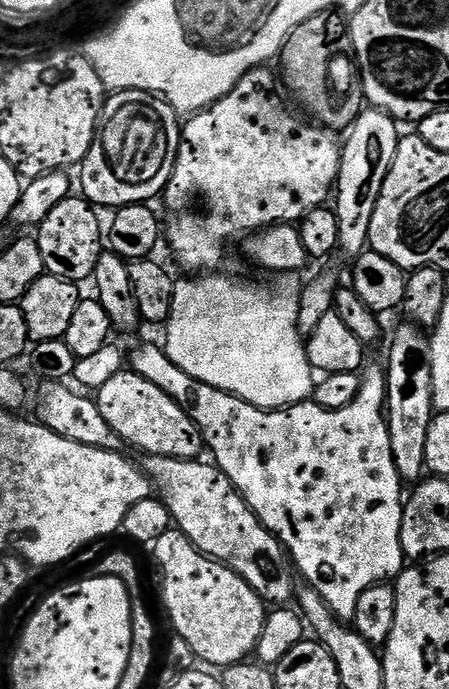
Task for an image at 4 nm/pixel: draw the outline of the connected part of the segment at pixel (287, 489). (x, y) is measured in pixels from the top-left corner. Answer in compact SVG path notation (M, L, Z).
M159 343L144 344L141 348L134 349L132 353L127 353L126 360L130 365L131 371L136 372L142 378L146 378L146 382L154 382L154 386L158 386L178 406L184 408L188 417L194 421L196 428L200 431L203 447L207 451L208 448L212 451L213 457L211 456L211 459L216 467L224 471L226 478L230 478L230 482L235 486L241 498L248 503L252 513L260 519L262 526L266 526L268 532L273 532L279 538L280 543L284 545L290 557L291 563L294 565L295 571L299 575L300 572L304 575L305 581L303 583L307 587L313 588L324 599L326 606L335 614L337 620L351 622L354 618L354 606L358 606L358 598L363 592L370 590L375 584L395 581L396 577L404 571L406 557L402 550L400 535L402 534L405 497L403 495L400 496L402 481L398 470L394 466L394 454L390 454L390 430L386 419L388 378L385 369L381 365L379 368L378 365L369 363L363 369L360 389L354 398L354 402L350 402L350 406L342 406L342 410L326 410L314 402L291 404L288 408L269 410L267 408L256 408L250 402L246 402L237 396L232 396L229 392L223 392L214 386L206 386L202 382L190 378L190 374L178 370L178 366L174 366L174 362L170 362L168 353L164 351Z

